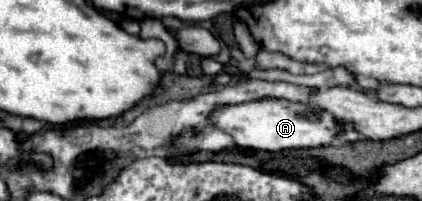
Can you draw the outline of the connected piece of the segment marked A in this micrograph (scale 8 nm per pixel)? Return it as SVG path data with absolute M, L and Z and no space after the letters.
M258 99L238 105L220 105L212 111L210 123L220 131L228 133L238 147L262 149L262 151L330 145L336 133L346 129L344 125L338 125L338 121L334 121L330 113L316 109L312 105L292 103L286 99Z

